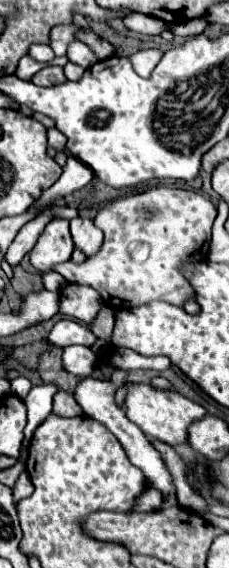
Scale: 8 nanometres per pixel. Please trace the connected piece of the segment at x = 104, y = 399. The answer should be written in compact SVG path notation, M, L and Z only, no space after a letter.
M114 372L114 378L112 378L110 382L102 382L102 380L94 380L94 378L84 378L84 380L78 384L78 388L76 388L76 392L74 392L74 398L76 398L76 402L84 408L84 414L88 414L90 418L94 418L94 420L98 420L100 424L104 424L104 426L118 438L118 442L122 444L122 448L124 448L126 454L128 454L128 460L130 460L136 468L142 470L142 474L144 474L148 486L150 486L150 488L156 488L156 490L162 494L162 500L168 500L168 498L174 498L174 500L176 500L176 498L178 498L178 496L176 496L176 486L174 486L174 482L172 482L172 474L168 472L168 468L166 468L166 464L164 464L160 452L150 444L150 440L146 438L146 434L144 434L136 424L132 424L132 422L124 416L124 410L120 410L120 408L114 404L114 392L116 392L118 386L122 386L122 380L124 380L124 372Z

